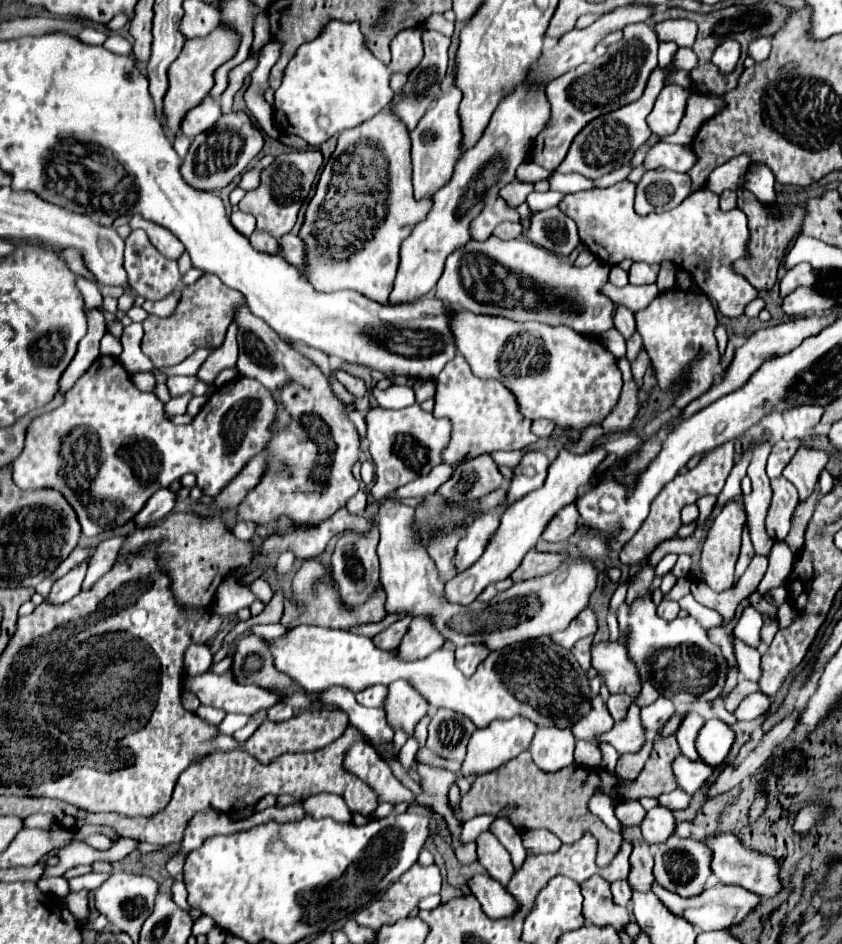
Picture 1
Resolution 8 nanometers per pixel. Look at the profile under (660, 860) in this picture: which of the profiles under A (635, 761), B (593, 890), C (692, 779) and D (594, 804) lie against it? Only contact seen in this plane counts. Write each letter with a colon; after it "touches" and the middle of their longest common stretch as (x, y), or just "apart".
A: apart
B: apart
C: apart
D: apart

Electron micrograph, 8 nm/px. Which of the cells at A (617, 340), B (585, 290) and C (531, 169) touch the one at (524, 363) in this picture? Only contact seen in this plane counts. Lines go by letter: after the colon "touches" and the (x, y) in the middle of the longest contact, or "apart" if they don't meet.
A: touches (606, 347)
B: touches (519, 322)
C: apart

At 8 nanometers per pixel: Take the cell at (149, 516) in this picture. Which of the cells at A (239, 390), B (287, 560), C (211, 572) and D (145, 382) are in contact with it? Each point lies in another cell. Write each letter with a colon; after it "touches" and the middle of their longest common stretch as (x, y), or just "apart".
A: touches (149, 498)
B: apart
C: touches (154, 522)
D: apart

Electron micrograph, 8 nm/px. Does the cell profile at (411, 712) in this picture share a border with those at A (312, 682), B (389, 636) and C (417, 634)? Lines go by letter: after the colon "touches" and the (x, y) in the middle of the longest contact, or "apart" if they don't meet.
A: touches (414, 690)
B: apart
C: apart

